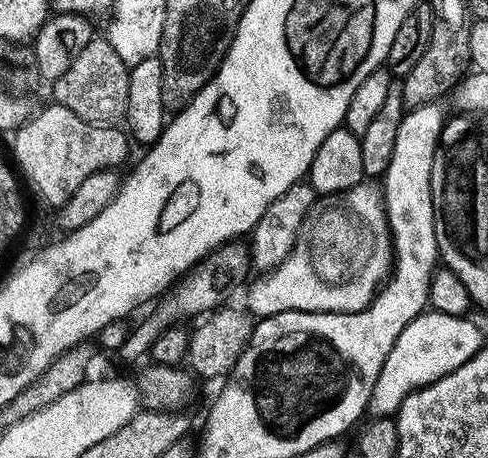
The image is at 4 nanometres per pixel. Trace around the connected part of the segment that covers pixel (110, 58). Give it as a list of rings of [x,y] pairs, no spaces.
[[[94,37],[80,50],[67,71],[51,83],[52,98],[59,105],[71,109],[75,117],[83,117],[88,123],[117,125],[125,118],[127,109],[127,81],[129,68],[115,53],[108,38]]]

